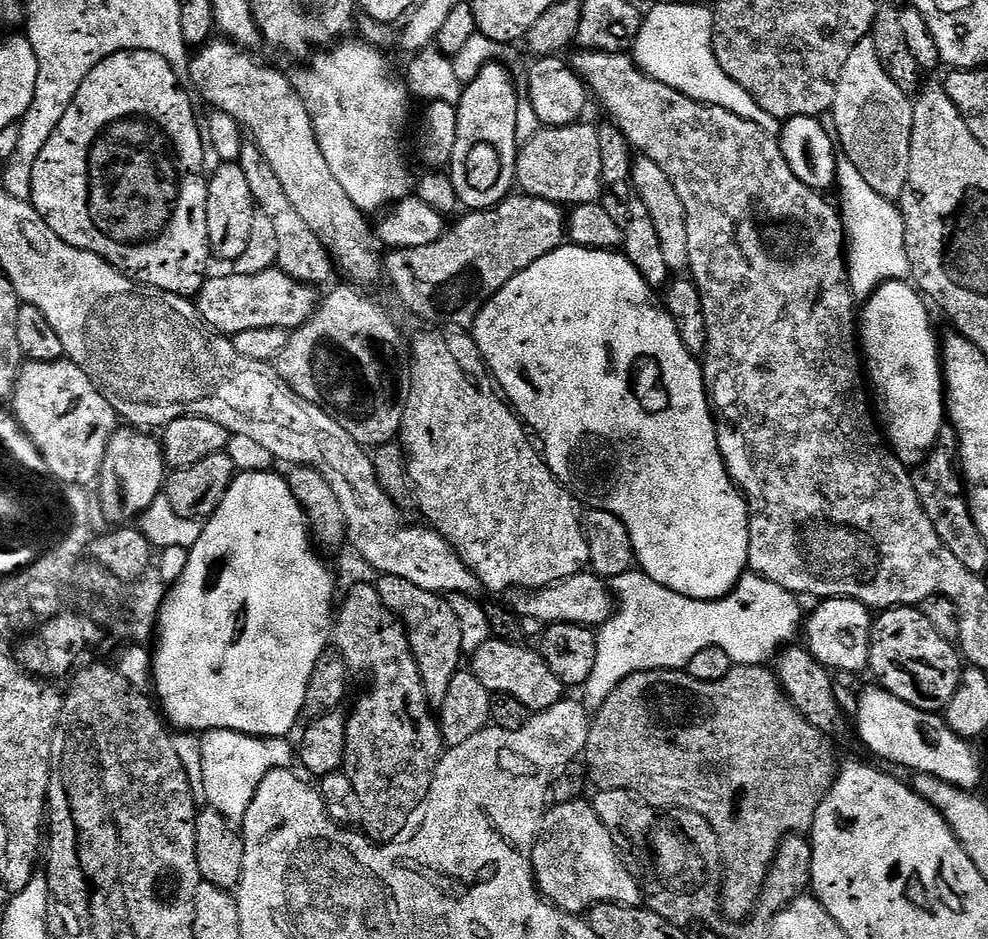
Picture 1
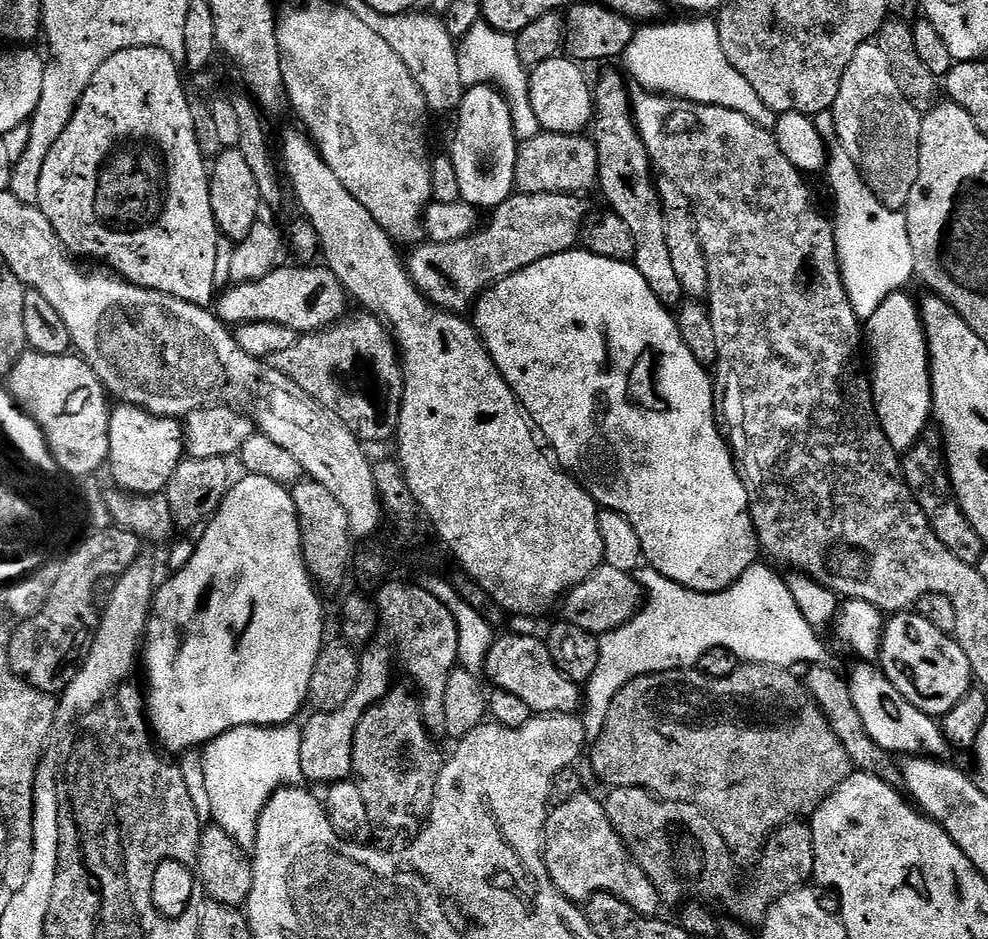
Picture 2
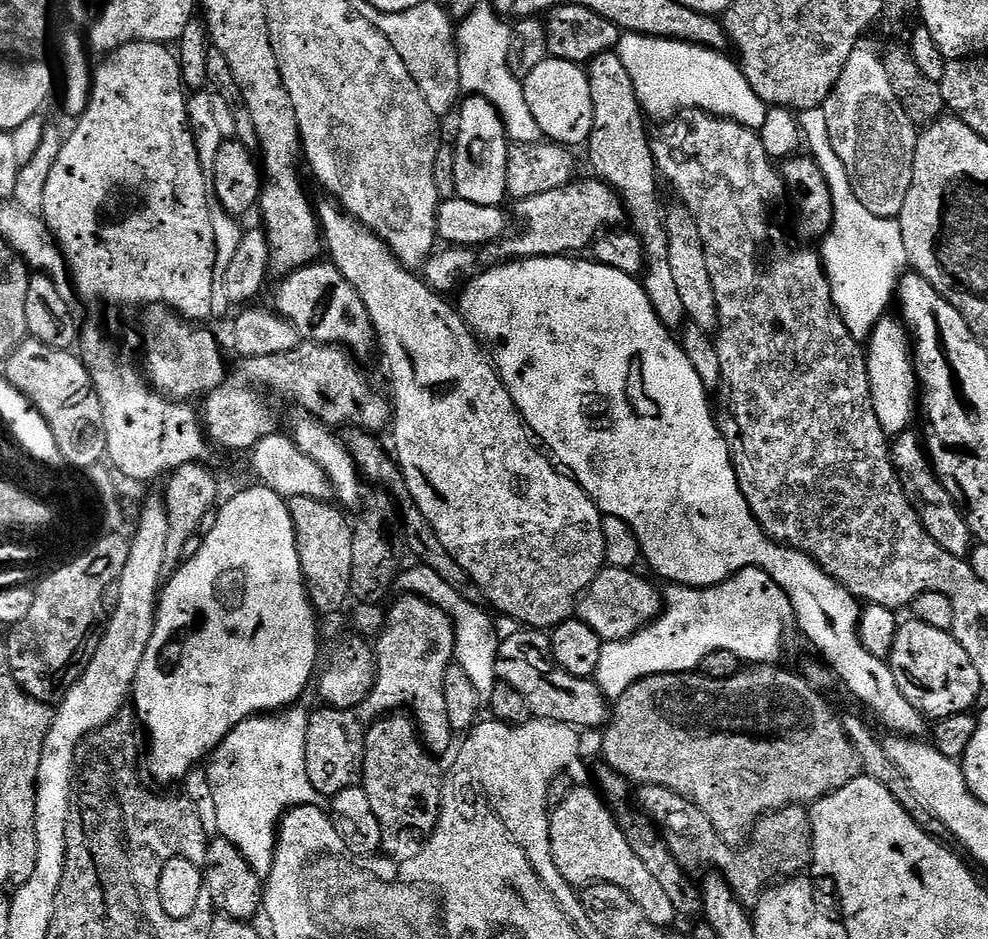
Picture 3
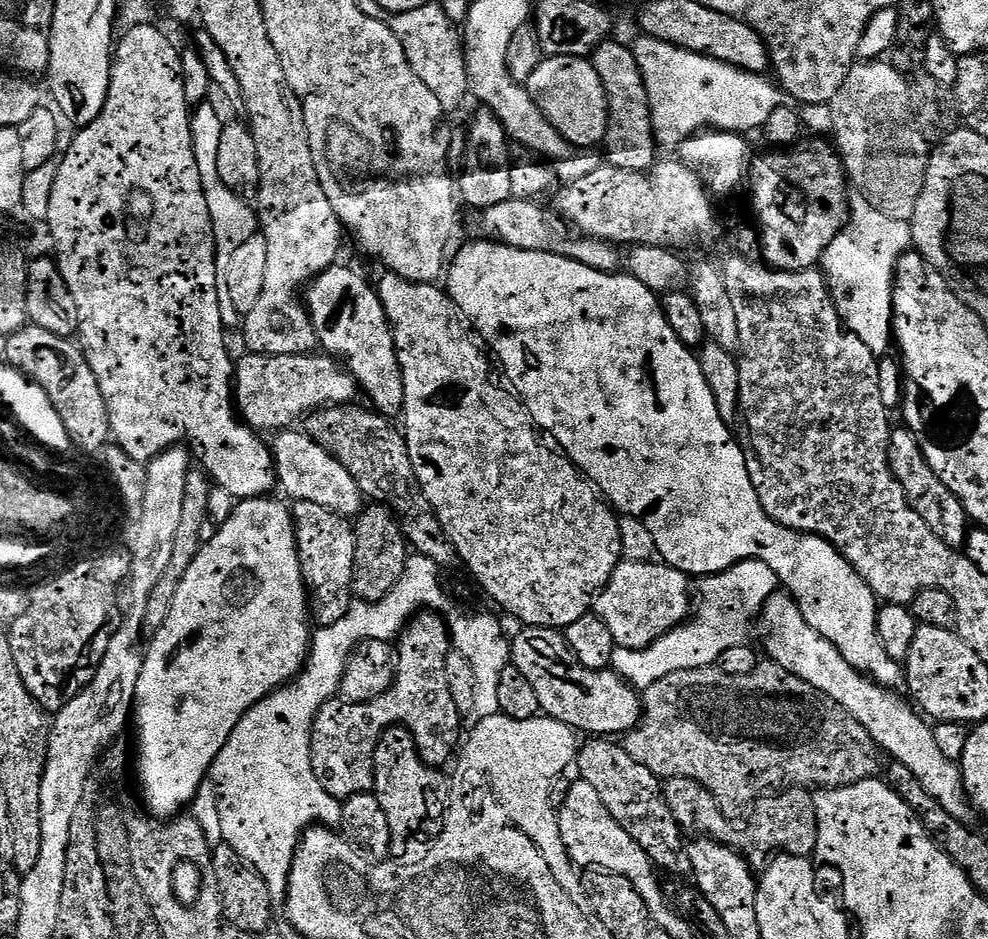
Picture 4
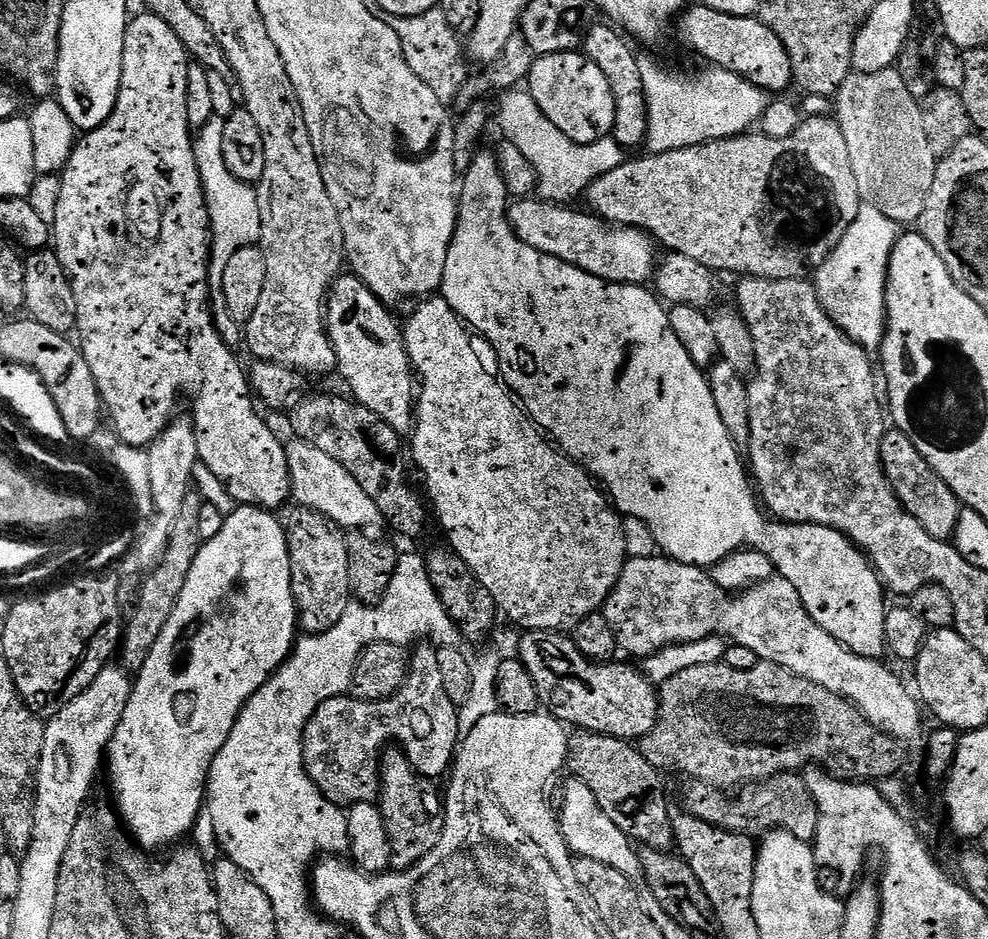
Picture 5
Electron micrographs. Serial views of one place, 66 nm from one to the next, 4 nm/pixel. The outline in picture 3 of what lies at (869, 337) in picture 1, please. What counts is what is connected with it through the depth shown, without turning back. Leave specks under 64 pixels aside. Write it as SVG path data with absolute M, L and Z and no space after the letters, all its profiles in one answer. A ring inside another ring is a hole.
M885 318L878 321L866 344L872 401L878 422L882 422L885 432L892 438L909 431L913 427L912 415L918 412L918 373L914 363L914 344L907 327L899 319L896 320Z

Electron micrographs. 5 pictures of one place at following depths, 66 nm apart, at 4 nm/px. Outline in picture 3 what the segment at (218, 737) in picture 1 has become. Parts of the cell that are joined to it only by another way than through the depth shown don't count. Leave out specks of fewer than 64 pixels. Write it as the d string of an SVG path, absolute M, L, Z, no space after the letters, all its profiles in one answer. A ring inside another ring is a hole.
M289 706L271 714L257 714L249 720L243 720L211 753L206 764L207 791L217 812L218 833L243 854L255 872L261 874L266 874L272 868L280 822L285 812L301 804L316 804L318 800L310 774L306 774L306 730L310 712L300 707Z

